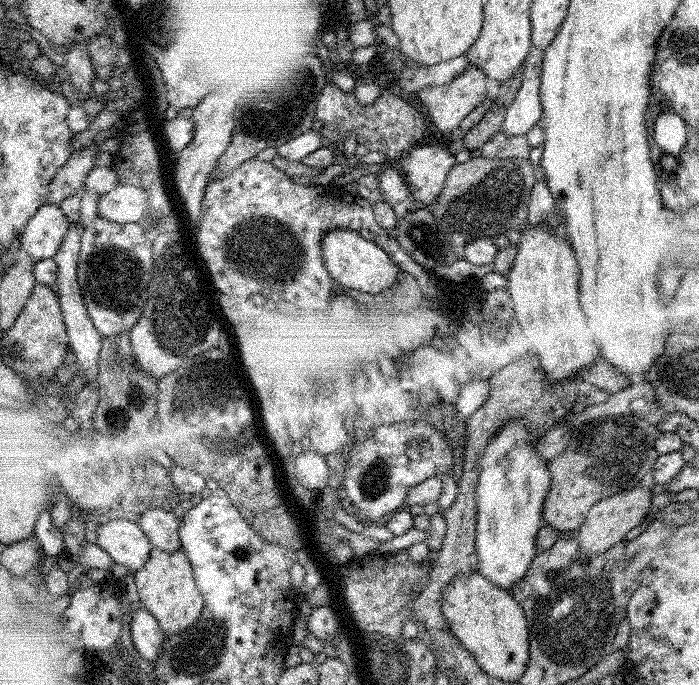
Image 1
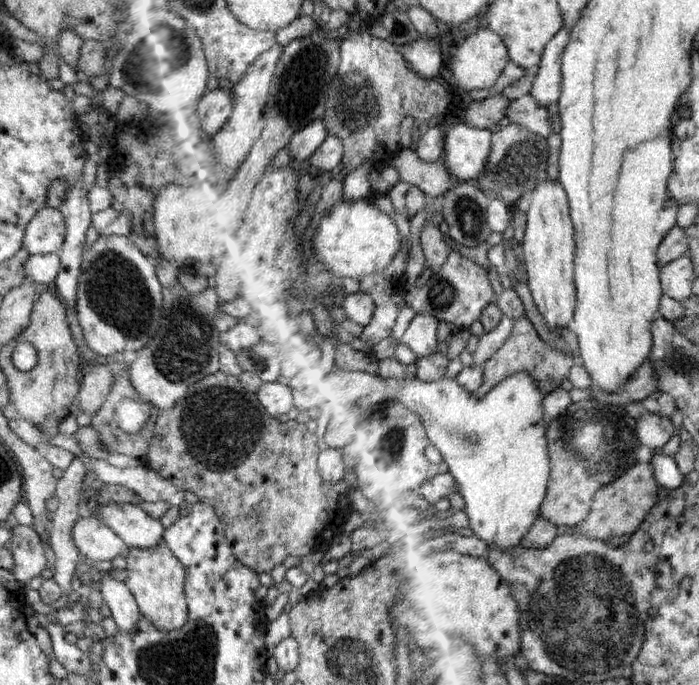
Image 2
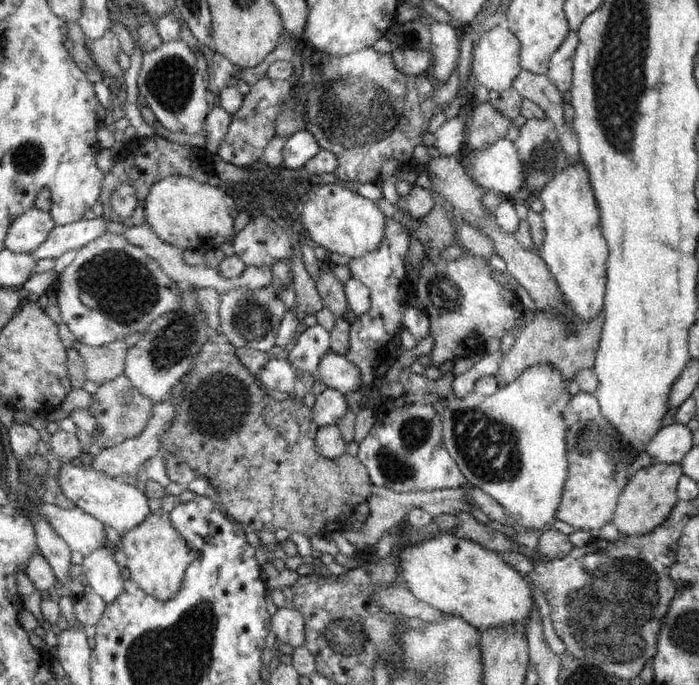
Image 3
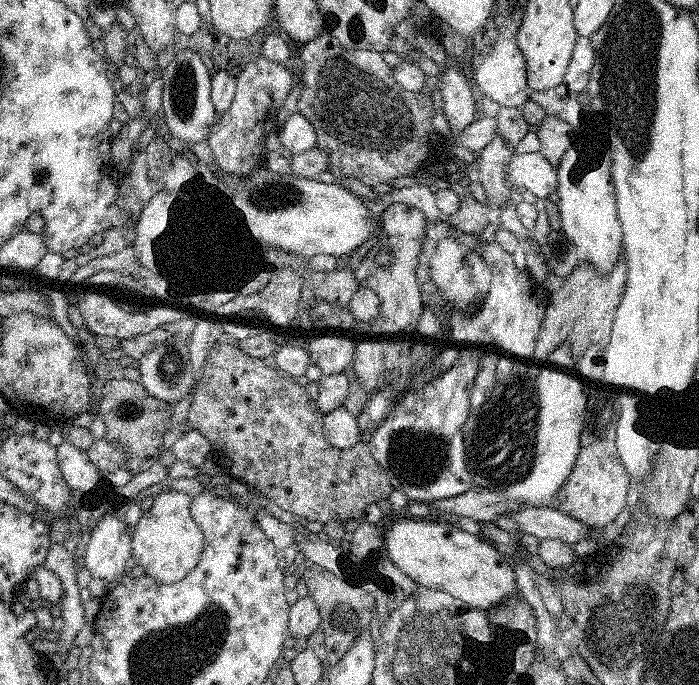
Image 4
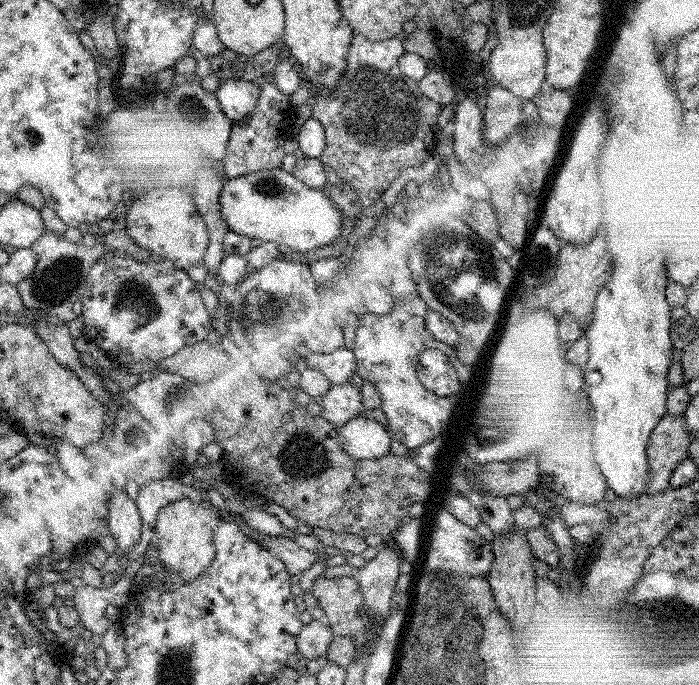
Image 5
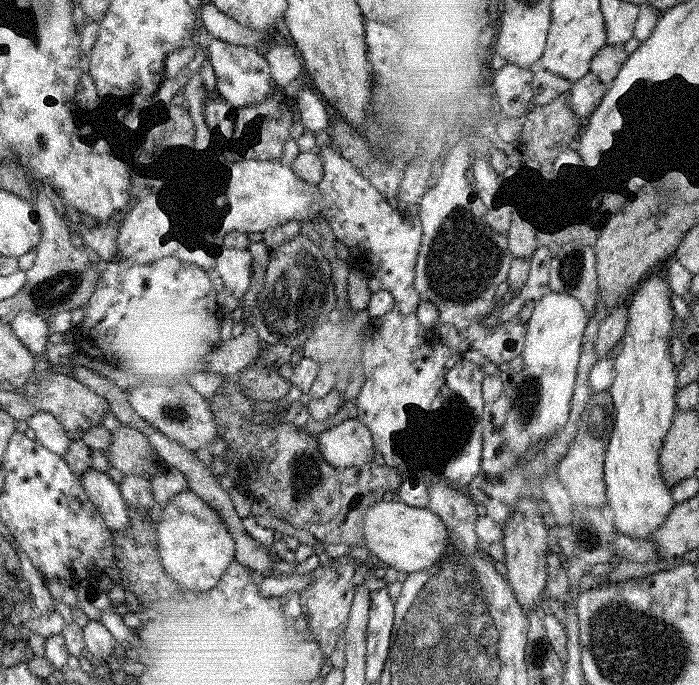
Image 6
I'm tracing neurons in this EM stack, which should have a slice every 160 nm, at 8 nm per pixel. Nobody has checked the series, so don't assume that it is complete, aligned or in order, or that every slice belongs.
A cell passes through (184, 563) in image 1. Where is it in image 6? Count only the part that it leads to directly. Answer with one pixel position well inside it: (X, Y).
(197, 546)

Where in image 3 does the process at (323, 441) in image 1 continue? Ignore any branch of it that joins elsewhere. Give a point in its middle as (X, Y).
(330, 407)

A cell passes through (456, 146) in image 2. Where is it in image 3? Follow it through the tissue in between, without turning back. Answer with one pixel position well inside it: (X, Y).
(498, 169)

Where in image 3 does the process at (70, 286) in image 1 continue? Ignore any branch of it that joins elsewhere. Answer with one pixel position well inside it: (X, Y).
(30, 125)

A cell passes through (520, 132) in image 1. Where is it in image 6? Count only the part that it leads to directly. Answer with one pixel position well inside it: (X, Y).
(621, 16)

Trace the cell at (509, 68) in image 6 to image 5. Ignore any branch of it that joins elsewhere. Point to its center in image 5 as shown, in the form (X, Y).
(504, 117)

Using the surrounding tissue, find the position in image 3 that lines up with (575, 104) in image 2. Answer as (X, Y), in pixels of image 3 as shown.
(579, 115)

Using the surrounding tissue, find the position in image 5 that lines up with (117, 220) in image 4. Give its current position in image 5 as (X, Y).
(123, 201)

